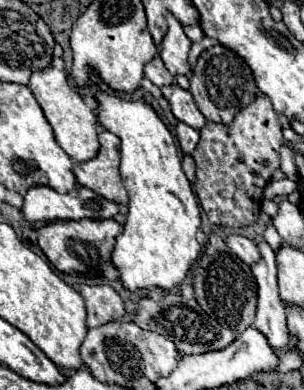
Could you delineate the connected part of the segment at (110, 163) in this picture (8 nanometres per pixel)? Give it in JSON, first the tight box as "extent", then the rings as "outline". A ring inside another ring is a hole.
{"extent":[73,131,129,205],"outline":[[[101,131],[99,143],[99,155],[91,161],[75,163],[73,173],[79,185],[103,195],[113,203],[127,205],[129,197],[119,177],[119,139],[109,131]]]}

